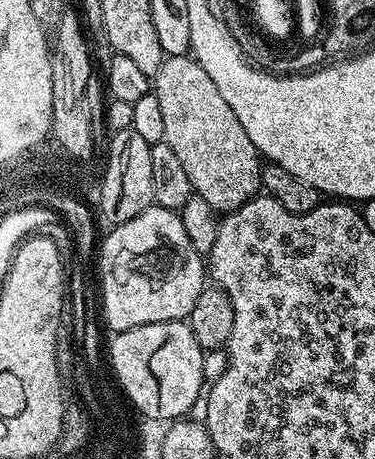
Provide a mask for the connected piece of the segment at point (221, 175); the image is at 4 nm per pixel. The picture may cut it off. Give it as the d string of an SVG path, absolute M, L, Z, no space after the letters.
M166 56L161 67L153 78L153 94L158 100L161 118L163 119L164 141L176 152L181 167L188 173L192 192L209 204L215 212L226 215L251 201L262 188L261 154L256 145L241 126L241 121L234 114L217 90L213 79L209 78L205 69L194 59L194 56Z

